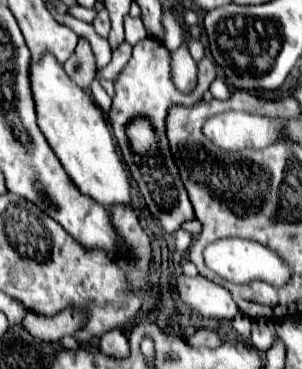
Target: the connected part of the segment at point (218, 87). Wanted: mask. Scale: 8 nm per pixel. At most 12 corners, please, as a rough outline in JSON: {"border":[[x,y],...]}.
{"border":[[223,79],[211,83],[211,93],[215,99],[227,99],[231,95]]}

